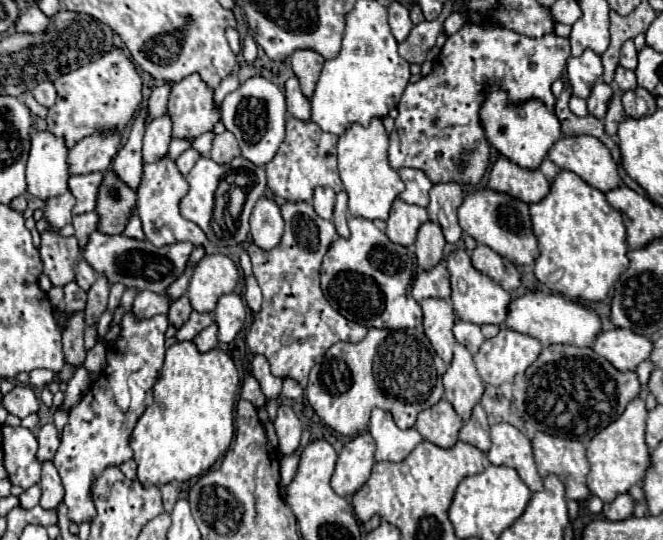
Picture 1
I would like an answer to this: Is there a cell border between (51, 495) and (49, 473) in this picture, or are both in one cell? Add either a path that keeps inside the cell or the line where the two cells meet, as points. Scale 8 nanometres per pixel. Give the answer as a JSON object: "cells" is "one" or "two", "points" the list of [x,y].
{"cells":"one","points":[[49,484]]}

